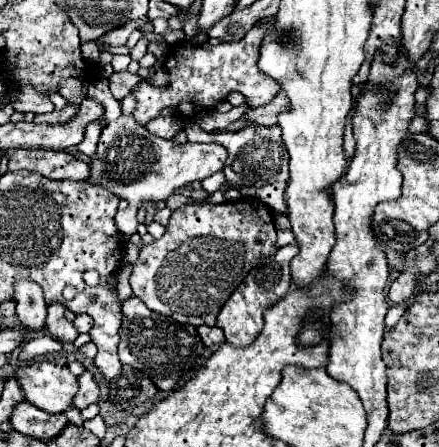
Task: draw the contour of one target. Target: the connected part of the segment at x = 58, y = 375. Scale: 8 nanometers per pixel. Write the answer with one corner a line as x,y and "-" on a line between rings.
51,362
19,366
17,380
23,388
25,400
49,414
67,412
79,390
77,376
67,366

